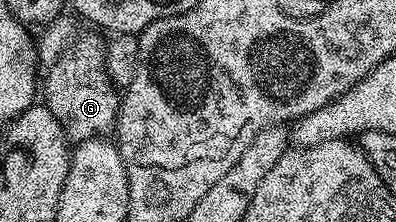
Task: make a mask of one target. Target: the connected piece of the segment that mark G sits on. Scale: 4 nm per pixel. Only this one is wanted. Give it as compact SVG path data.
M78 33L69 43L69 47L51 63L48 67L49 75L46 78L44 75L43 78L43 105L49 109L51 116L55 116L55 120L59 120L65 137L73 144L108 135L116 127L117 113L121 111L121 94L105 71L107 42L104 37L100 38L102 37L100 33L97 34Z

